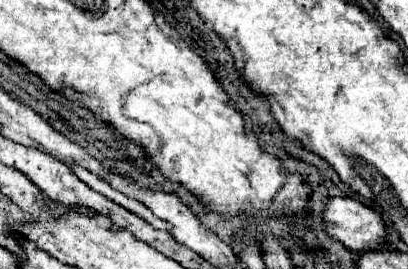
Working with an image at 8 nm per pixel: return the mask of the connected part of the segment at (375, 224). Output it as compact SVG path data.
M334 197L324 209L326 233L342 241L350 251L376 251L386 241L386 223L372 207L350 199Z

